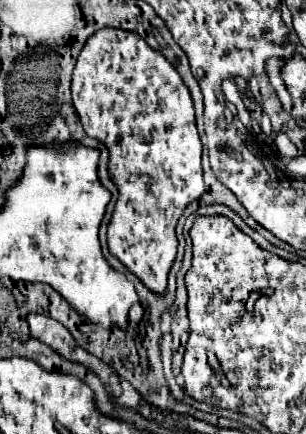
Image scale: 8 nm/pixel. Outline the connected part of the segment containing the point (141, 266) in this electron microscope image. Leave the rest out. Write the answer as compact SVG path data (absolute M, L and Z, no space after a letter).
M100 29L82 47L74 75L72 99L84 131L110 149L108 169L118 185L118 201L108 225L108 249L114 253L142 283L156 293L166 291L168 271L176 257L174 227L186 205L204 193L202 181L202 143L194 123L194 105L188 87L166 57L146 45L140 35L124 29Z

